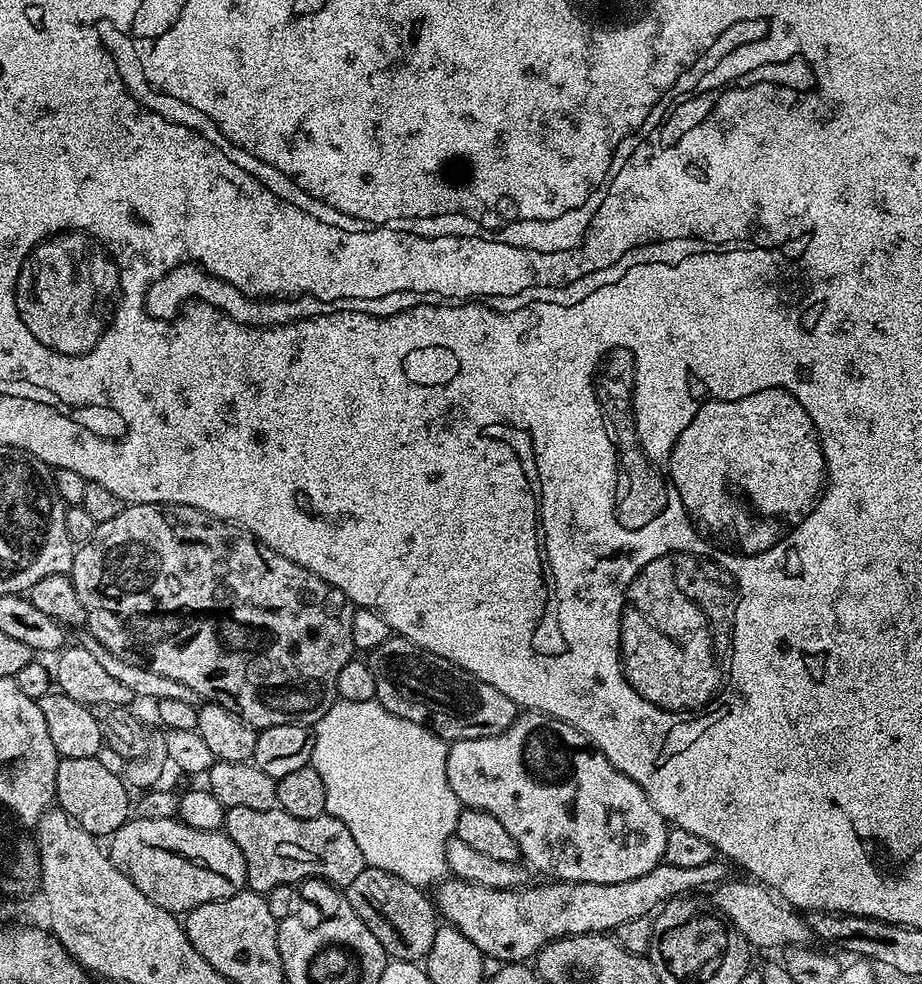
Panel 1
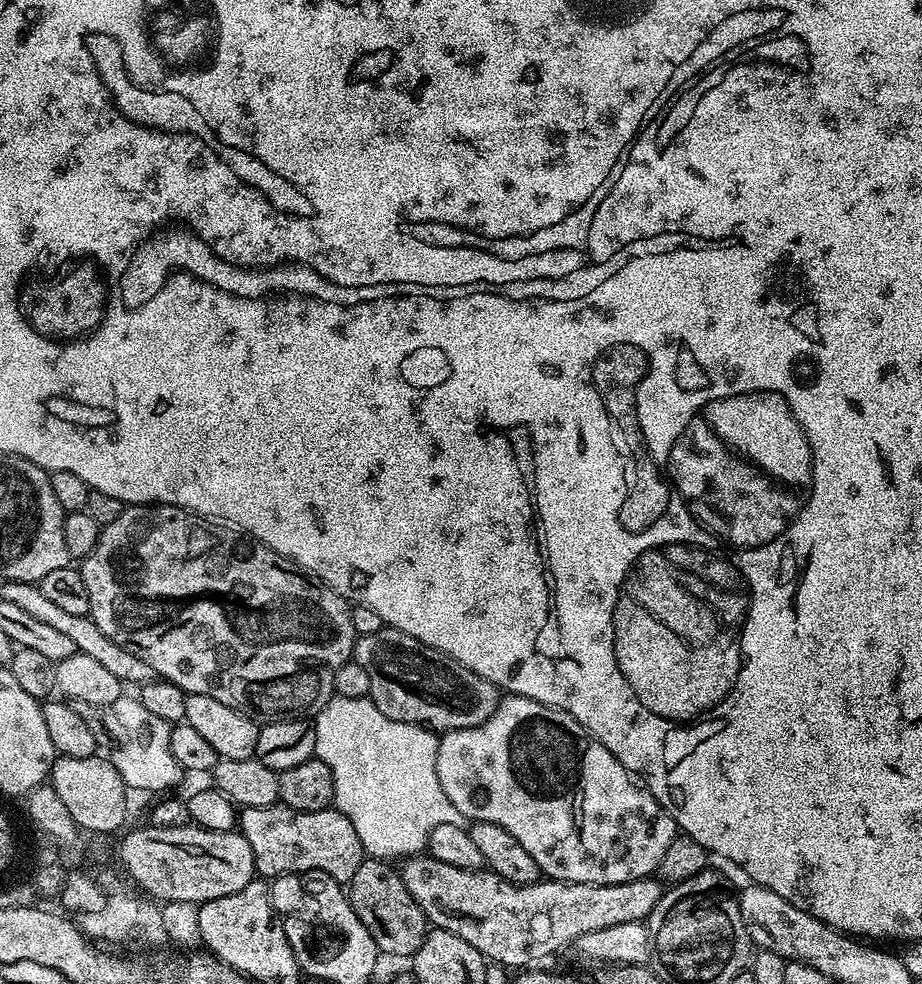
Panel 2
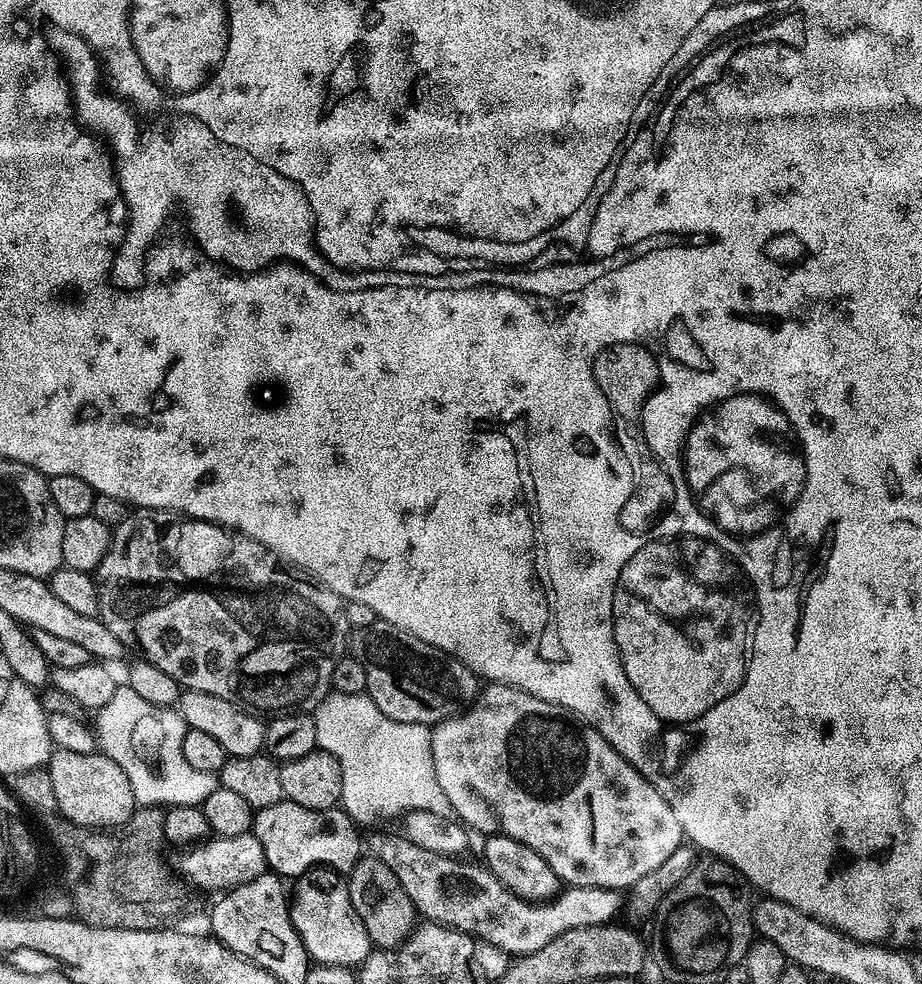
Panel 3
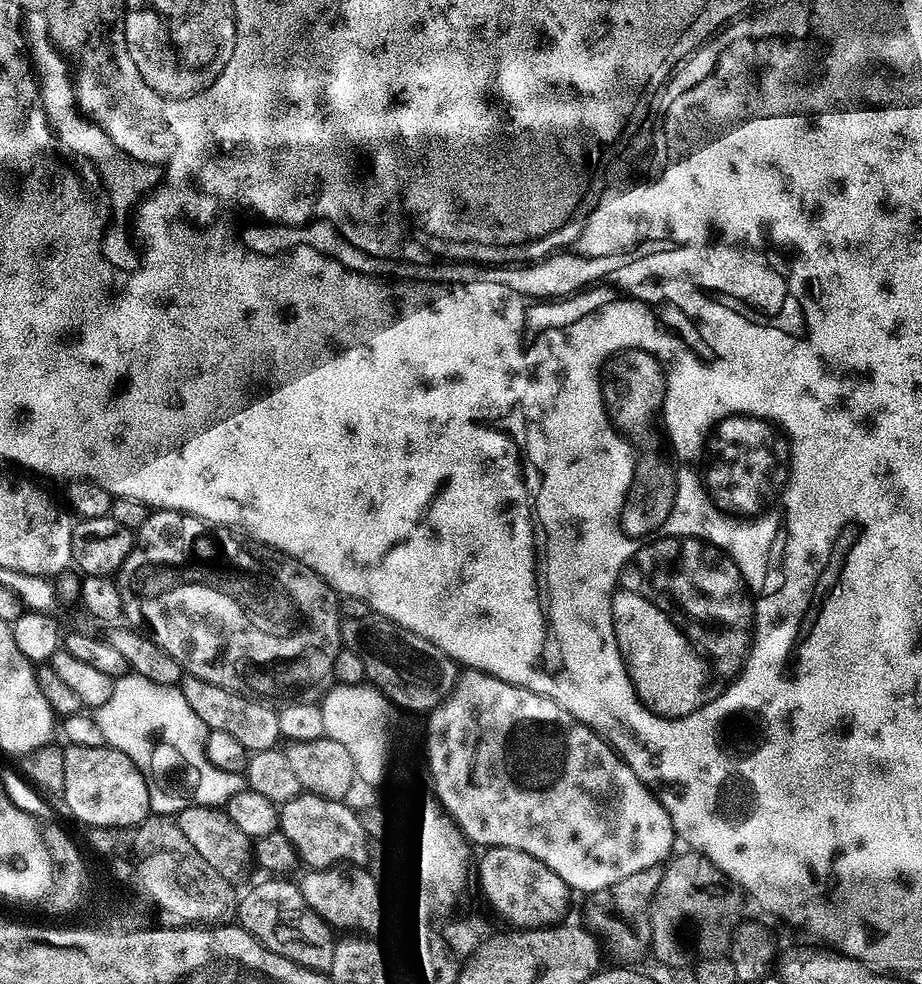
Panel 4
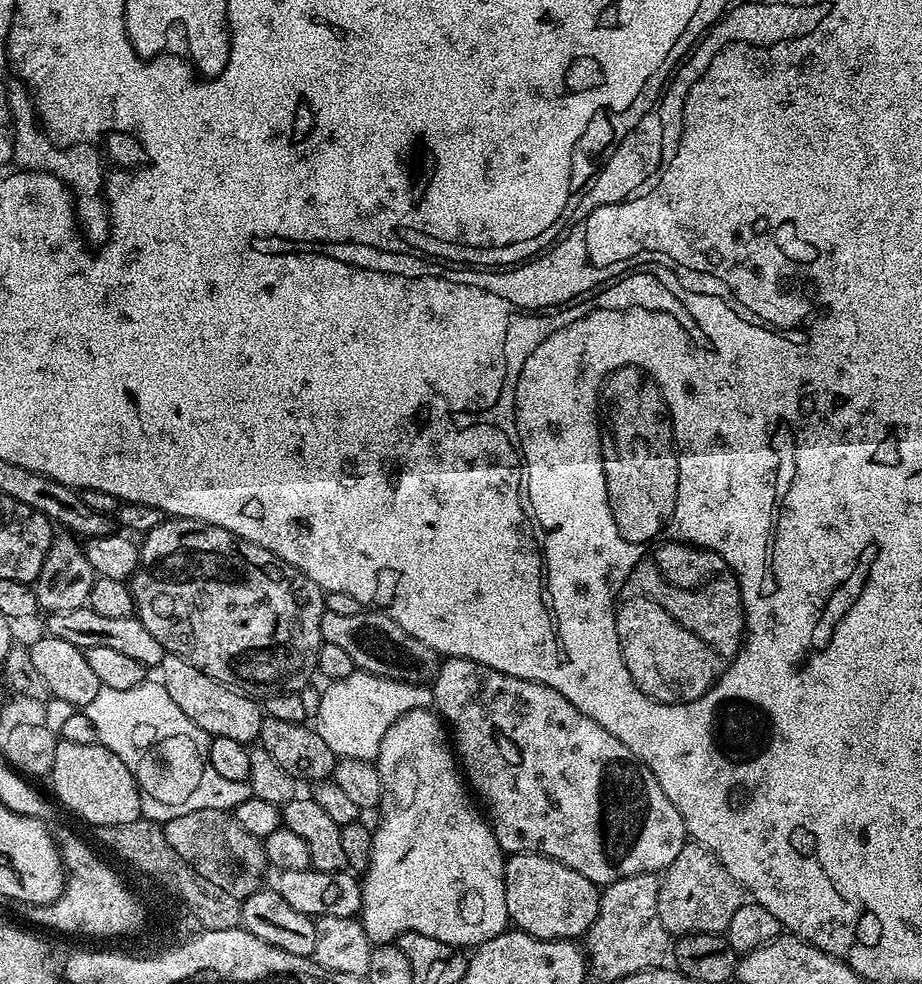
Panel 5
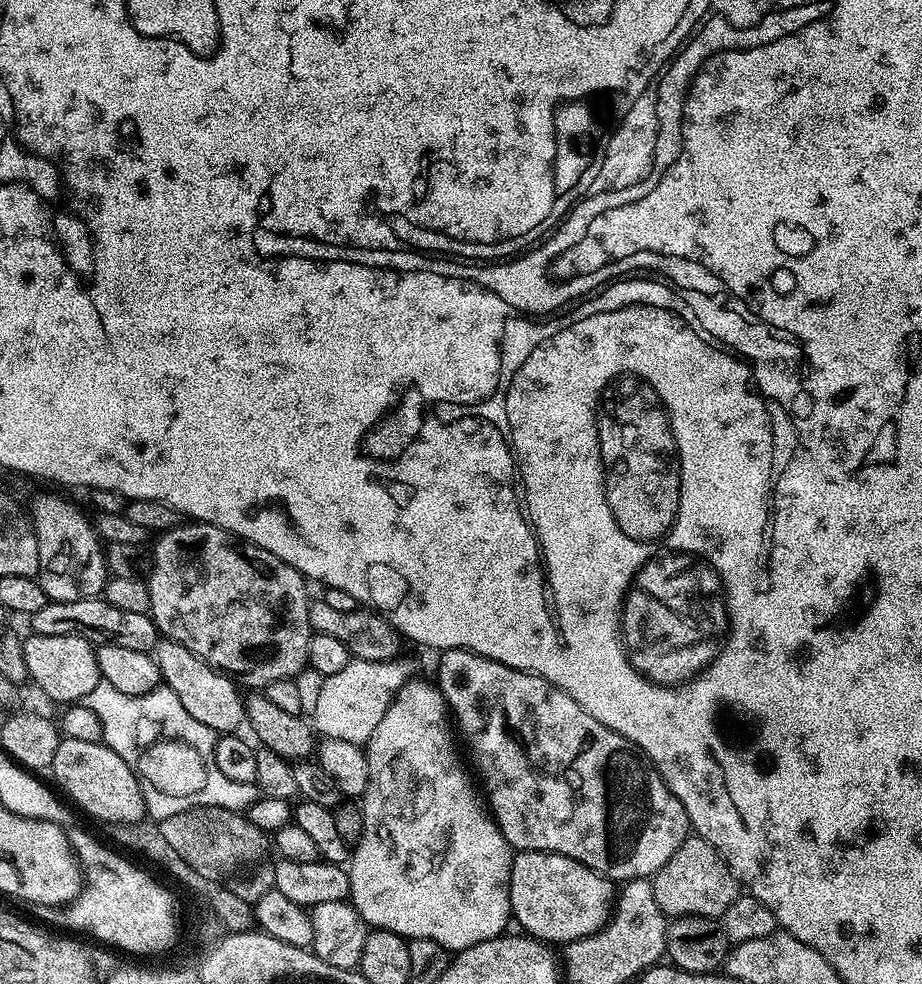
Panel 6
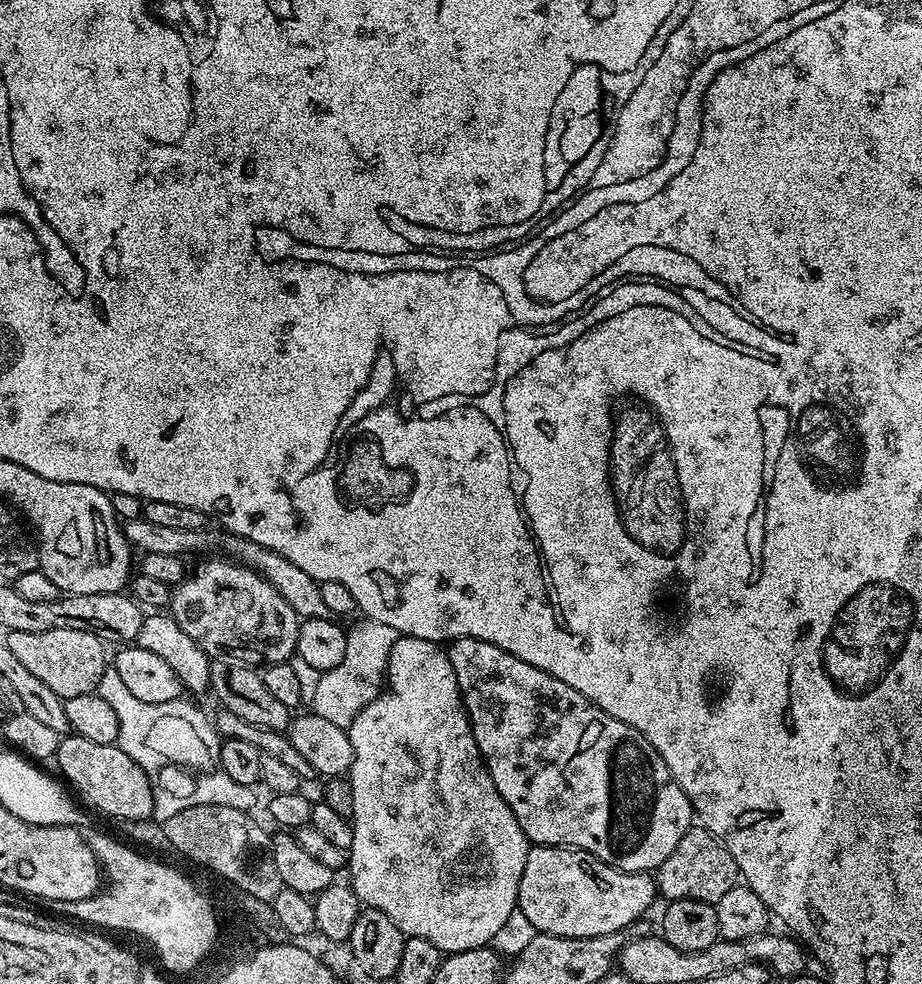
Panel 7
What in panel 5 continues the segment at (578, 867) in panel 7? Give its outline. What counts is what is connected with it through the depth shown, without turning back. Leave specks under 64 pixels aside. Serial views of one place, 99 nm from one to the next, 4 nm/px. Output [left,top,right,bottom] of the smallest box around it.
[504,852,601,941]

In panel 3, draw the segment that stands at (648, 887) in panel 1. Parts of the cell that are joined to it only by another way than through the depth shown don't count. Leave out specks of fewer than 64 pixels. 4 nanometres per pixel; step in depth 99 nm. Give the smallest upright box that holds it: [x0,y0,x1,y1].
[370,831,622,957]

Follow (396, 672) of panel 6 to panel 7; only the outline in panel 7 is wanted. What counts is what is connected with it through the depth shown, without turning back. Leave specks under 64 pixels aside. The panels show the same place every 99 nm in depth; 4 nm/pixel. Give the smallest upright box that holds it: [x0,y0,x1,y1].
[311,618,398,729]

